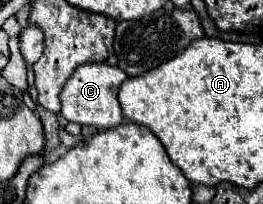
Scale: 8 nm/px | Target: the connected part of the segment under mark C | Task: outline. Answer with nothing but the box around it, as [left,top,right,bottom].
[60,62,128,128]

